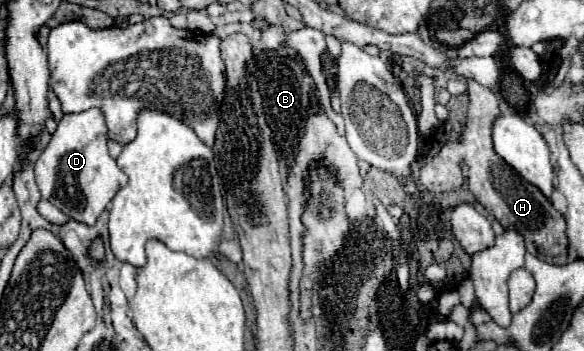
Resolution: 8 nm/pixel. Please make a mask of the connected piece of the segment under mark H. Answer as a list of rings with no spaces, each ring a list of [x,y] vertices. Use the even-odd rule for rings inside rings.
[[[467,81],[469,89],[469,113],[467,113],[467,129],[459,143],[447,143],[427,165],[421,167],[421,185],[427,191],[439,193],[439,181],[443,187],[451,189],[451,169],[459,169],[459,163],[465,161],[469,167],[469,189],[477,197],[477,201],[505,227],[515,229],[527,237],[527,247],[537,247],[537,257],[553,263],[567,265],[567,237],[565,237],[565,219],[551,201],[529,181],[519,177],[495,151],[491,141],[491,125],[495,115],[499,115],[497,97],[489,87],[483,87],[475,81]],[[441,175],[441,177],[439,177]],[[449,181],[449,183],[447,183]]]

